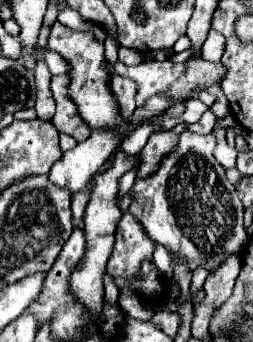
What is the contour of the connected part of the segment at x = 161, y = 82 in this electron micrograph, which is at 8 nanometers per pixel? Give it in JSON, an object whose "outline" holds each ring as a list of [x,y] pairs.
{"outline":[[[105,59],[105,65],[108,74],[118,74],[138,82],[138,106],[140,102],[146,102],[152,94],[160,94],[160,90],[166,90],[172,82],[176,82],[176,78],[180,78],[180,70],[184,70],[184,64],[172,64],[168,60],[146,60],[138,66],[125,66],[120,61],[111,64]]]}

